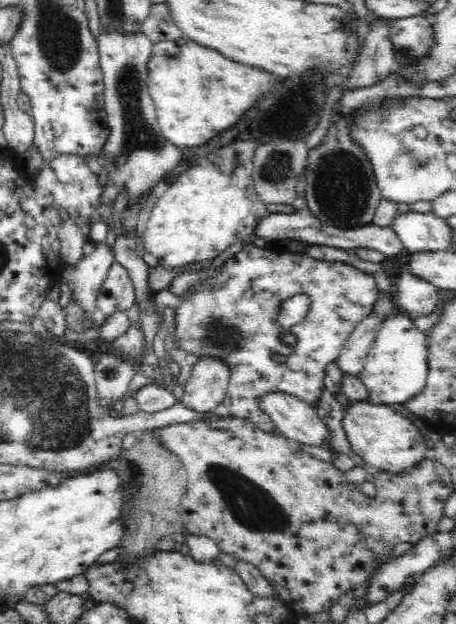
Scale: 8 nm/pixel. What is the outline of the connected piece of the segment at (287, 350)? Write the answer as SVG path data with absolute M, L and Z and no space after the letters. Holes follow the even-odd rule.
M244 244L239 252L228 258L223 269L215 277L194 284L180 296L184 300L175 312L176 342L188 353L211 358L220 358L228 362L231 376L222 406L232 416L246 418L263 432L276 434L274 423L270 417L260 412L257 407L257 396L268 391L280 391L294 395L298 399L311 403L318 401L323 386L326 366L339 358L340 349L346 338L368 313L374 311L374 306L381 296L379 286L374 277L366 274L352 265L340 261L317 261L304 257L299 252L288 250L276 252L254 244ZM304 292L310 300L310 308L305 313L304 320L292 328L291 333L296 337L296 344L284 344L276 316L282 300L288 300L294 294Z

